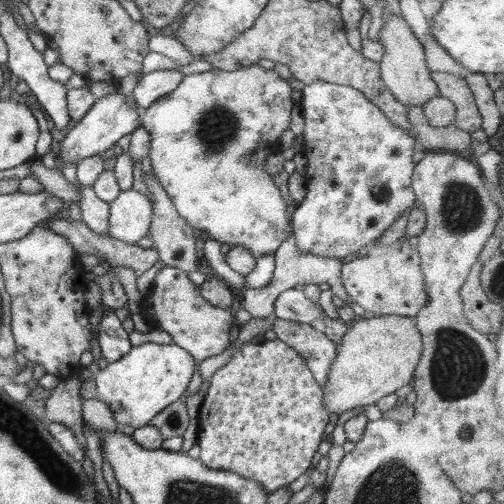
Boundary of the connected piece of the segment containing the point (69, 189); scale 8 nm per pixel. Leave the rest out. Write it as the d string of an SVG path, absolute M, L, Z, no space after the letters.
M34 156L28 161L31 166L31 176L37 178L50 194L61 198L63 202L78 204L81 194L76 187L69 183L60 170L47 168L42 164L41 158Z

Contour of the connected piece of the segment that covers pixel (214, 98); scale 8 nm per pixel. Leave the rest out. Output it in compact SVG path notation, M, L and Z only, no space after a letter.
M252 64L232 72L213 68L206 72L186 75L170 94L145 108L141 116L141 126L151 136L149 157L152 161L153 173L161 182L180 216L185 218L190 226L193 226L196 231L203 235L207 234L214 240L220 243L225 242L231 247L242 246L247 248L255 257L262 256L263 254L275 254L277 248L292 234L292 225L286 210L286 201L274 183L273 176L264 170L266 157L281 151L280 137L285 130L289 129L290 112L294 104L290 94L292 94L292 87L288 84L288 79L280 78L280 75L274 69L267 70L257 64Z

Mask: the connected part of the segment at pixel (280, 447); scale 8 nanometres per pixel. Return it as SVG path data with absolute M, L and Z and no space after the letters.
M280 339L244 343L228 360L226 366L214 372L210 388L198 410L199 459L208 468L238 473L258 481L269 495L288 487L311 465L318 448L327 443L324 429L330 422L322 404L322 387L316 383L302 356Z

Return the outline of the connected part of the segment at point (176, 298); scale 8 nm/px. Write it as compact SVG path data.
M166 266L157 272L153 285L144 294L141 313L151 322L152 328L165 330L173 343L190 353L198 364L226 350L230 342L230 326L236 324L229 309L218 308L202 298L198 286L188 279L187 272Z

